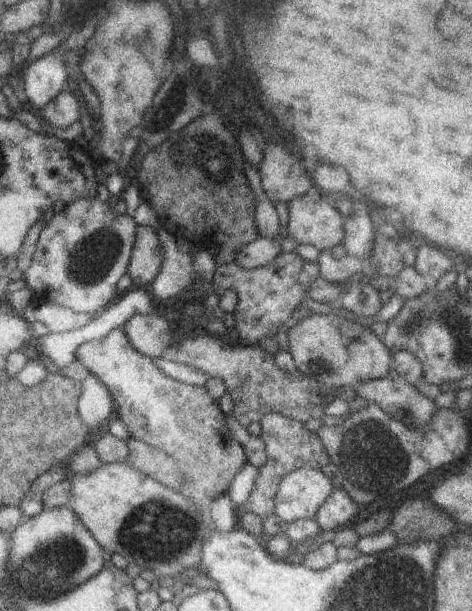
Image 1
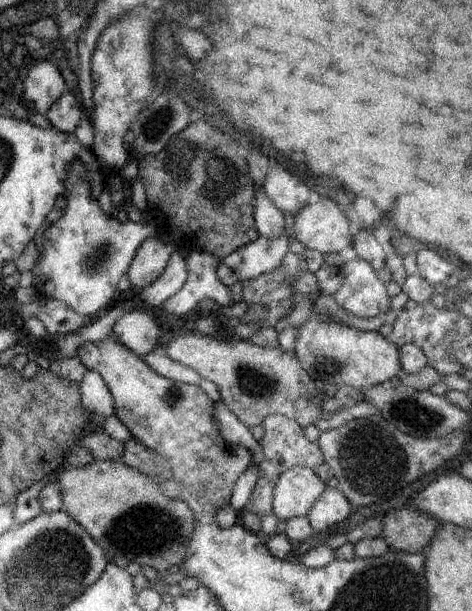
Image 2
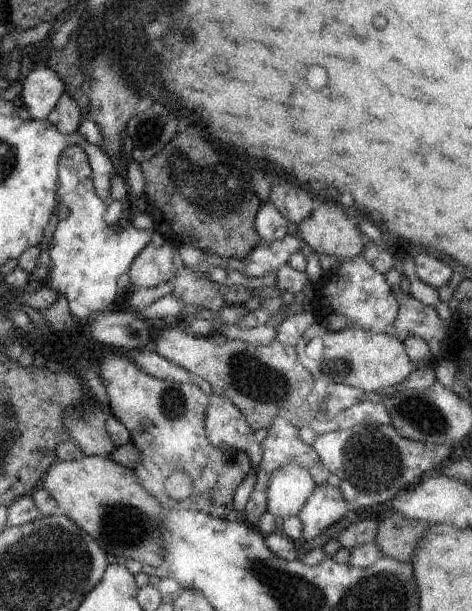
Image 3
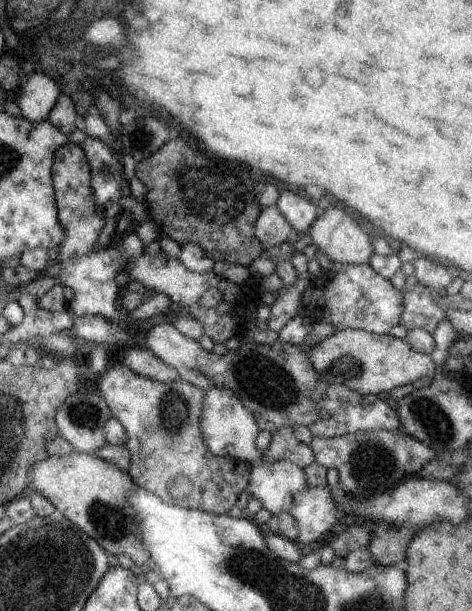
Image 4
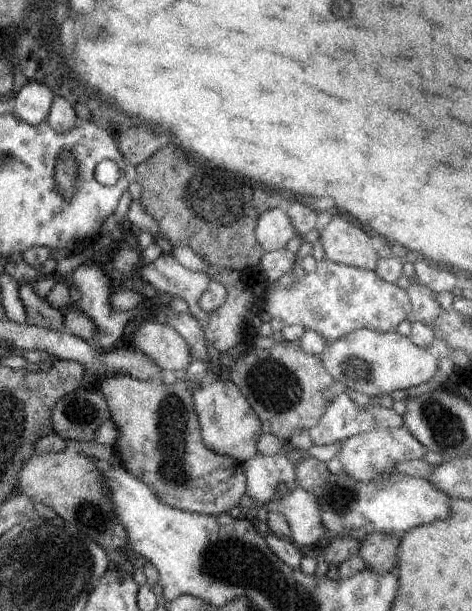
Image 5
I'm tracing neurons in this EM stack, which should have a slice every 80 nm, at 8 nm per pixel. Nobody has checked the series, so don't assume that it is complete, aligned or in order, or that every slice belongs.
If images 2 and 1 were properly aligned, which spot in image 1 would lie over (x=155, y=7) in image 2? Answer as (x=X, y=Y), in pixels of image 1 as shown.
(x=155, y=7)

